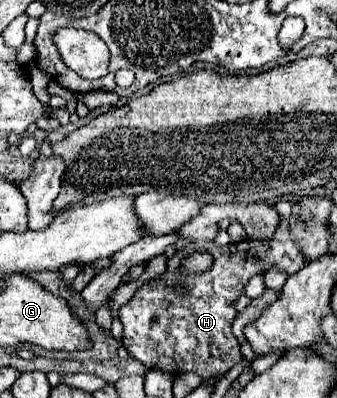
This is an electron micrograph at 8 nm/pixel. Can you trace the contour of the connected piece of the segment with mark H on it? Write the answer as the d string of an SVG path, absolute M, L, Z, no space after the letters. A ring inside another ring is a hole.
M279 201L275 205L277 213L281 213L281 225L271 241L247 239L227 247L219 247L213 241L193 241L187 249L175 253L171 263L167 263L167 271L181 269L179 261L197 249L207 249L213 255L213 267L203 273L185 273L185 279L161 277L161 281L143 285L131 297L131 301L119 309L119 319L125 327L123 347L129 351L129 355L147 365L147 369L161 367L173 375L193 371L203 379L227 373L233 365L243 363L243 353L237 337L231 331L231 323L237 317L233 305L243 295L247 281L257 273L265 273L273 265L289 275L297 273L305 265L303 253L289 233L293 205L293 201ZM175 283L185 283L185 287L175 289Z

